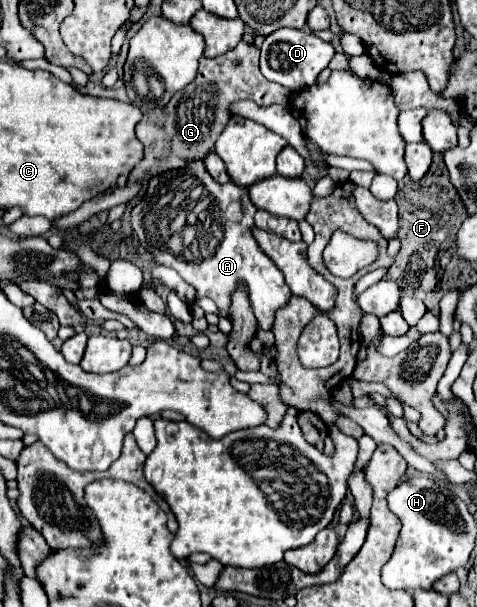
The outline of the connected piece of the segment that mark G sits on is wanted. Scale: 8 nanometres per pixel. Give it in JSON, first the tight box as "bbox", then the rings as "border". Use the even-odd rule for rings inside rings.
{"bbox":[52,42,290,230],"border":[[[240,42],[236,48],[232,48],[230,52],[218,58],[202,58],[196,78],[186,88],[176,92],[166,106],[148,110],[144,118],[140,120],[136,128],[136,136],[144,144],[144,158],[128,176],[128,184],[124,188],[112,188],[110,192],[104,192],[102,196],[96,196],[94,200],[88,200],[76,212],[70,212],[68,216],[60,216],[52,220],[52,226],[58,230],[80,226],[88,222],[94,214],[132,200],[150,178],[170,170],[186,168],[190,162],[204,160],[214,150],[216,140],[220,138],[228,120],[232,118],[230,104],[238,100],[252,100],[258,106],[288,102],[290,90],[266,80],[260,74],[258,60],[260,60],[260,48],[256,48],[254,44],[244,44],[244,42]]]}

